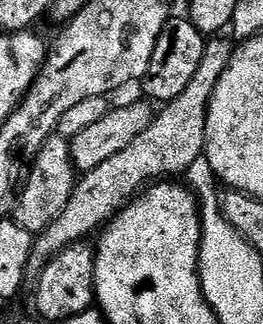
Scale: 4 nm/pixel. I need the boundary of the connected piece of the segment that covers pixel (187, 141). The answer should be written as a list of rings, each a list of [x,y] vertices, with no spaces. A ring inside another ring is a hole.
[[[212,36],[205,41],[202,64],[198,64],[198,72],[194,72],[186,92],[182,92],[182,96],[178,96],[173,102],[167,103],[161,109],[164,111],[161,114],[159,111],[153,117],[150,128],[146,128],[146,132],[142,132],[142,136],[138,136],[134,144],[122,148],[118,156],[110,156],[110,160],[98,164],[98,168],[77,181],[70,204],[62,208],[62,216],[58,216],[58,220],[54,220],[50,228],[35,235],[28,265],[29,275],[39,276],[48,267],[50,260],[58,256],[58,252],[62,252],[70,244],[87,239],[87,234],[95,235],[145,188],[161,180],[187,175],[194,160],[201,158],[206,140],[208,105],[214,96],[214,88],[218,88],[218,80],[222,80],[222,72],[226,72],[230,64],[234,49],[233,39],[224,37]]]

